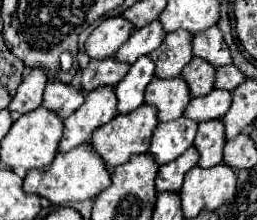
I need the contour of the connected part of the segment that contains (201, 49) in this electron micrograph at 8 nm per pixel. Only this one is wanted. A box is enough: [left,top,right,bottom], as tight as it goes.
[193,25,231,67]

